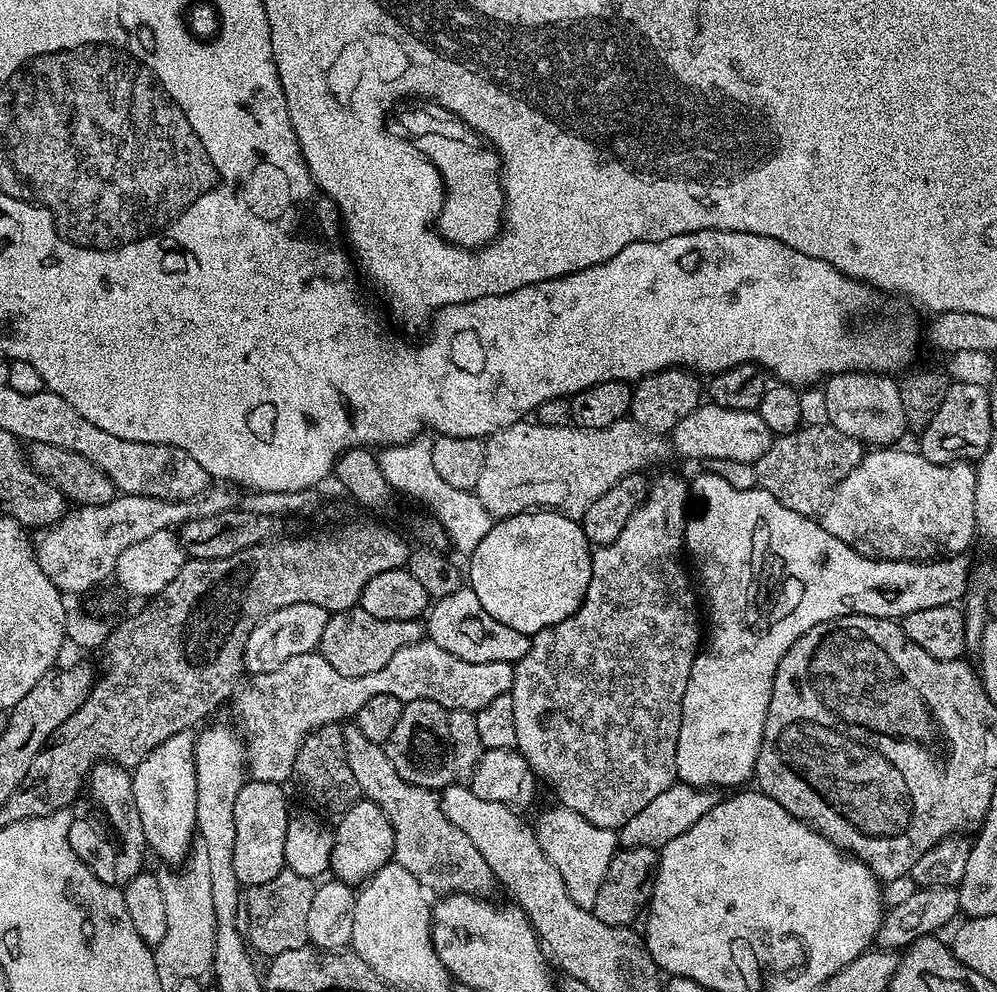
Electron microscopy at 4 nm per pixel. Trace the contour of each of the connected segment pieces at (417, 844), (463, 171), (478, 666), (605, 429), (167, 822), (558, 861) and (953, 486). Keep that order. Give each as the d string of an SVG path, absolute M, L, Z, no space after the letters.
M355 722L349 723L343 733L346 762L350 762L350 770L354 770L361 797L377 804L382 814L390 818L390 826L394 830L395 863L406 866L406 870L410 870L420 885L432 894L488 894L491 888L495 889L496 876L490 866L486 866L486 858L482 858L474 842L470 842L470 838L458 830L458 826L445 818L440 809L439 795L403 780L394 770L394 762L390 762L383 747L370 742L370 738L358 730Z
M421 115L405 117L409 129L418 135L423 148L440 165L440 172L444 172L444 180L448 180L448 208L444 208L444 232L452 236L453 240L460 240L460 244L480 244L480 240L488 240L496 229L496 219L500 217L500 188L496 188L496 165L500 160L492 160L460 124L444 124L444 120L431 120Z
M430 639L419 640L410 646L402 646L382 670L374 670L374 674L366 674L362 678L346 678L326 662L326 658L319 651L307 652L291 656L278 670L263 672L249 679L249 684L235 693L236 720L239 731L242 733L248 749L248 763L246 772L253 780L274 782L283 785L284 780L291 781L294 776L294 762L298 756L301 742L315 730L327 724L340 722L343 716L355 717L358 710L370 698L378 694L390 694L402 701L433 700L449 710L470 710L476 713L482 706L494 702L494 698L511 693L514 682L514 667L506 662L466 662L462 658L454 658L442 646L438 646Z
M630 418L619 420L610 426L602 426L601 428L577 428L575 426L563 428L562 426L542 426L535 422L521 422L512 424L508 428L504 428L502 431L487 437L484 445L482 474L478 474L478 482L474 491L476 497L482 502L482 506L486 506L486 510L493 518L517 516L519 512L531 512L533 510L551 510L553 512L561 512L563 516L569 516L571 520L579 521L586 514L586 510L590 510L592 503L598 502L598 498L602 498L602 494L606 494L606 490L610 490L610 486L614 486L621 478L630 475L632 472L648 470L644 468L650 467L651 464L662 463L667 456L670 456L669 441L661 438L655 432L646 431L646 429L638 426Z
M191 731L166 738L132 772L134 802L138 802L138 818L142 818L145 845L165 860L165 865L180 866L193 851L196 836L196 803L198 786L194 770L196 736Z
M555 807L534 820L536 837L546 858L554 862L554 870L562 874L562 882L566 882L566 894L570 894L578 906L590 910L598 898L602 878L606 878L606 870L610 870L610 862L617 854L617 833L610 828L594 826L594 822L586 822L586 818L574 810Z
M876 446L832 489L818 519L834 538L872 560L930 560L945 554L962 554L978 529L974 518L976 469L971 463L935 464L919 451L903 452L900 446Z

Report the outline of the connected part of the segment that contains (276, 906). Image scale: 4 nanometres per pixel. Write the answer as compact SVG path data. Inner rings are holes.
M286 866L280 871L280 873L278 874L278 878L270 878L270 882L262 882L261 884L251 885L251 887L247 889L246 895L243 897L242 900L242 912L243 915L246 917L246 920L248 916L246 939L249 945L251 945L251 947L255 949L257 953L259 953L258 951L260 951L261 954L264 955L264 958L271 958L273 956L277 956L278 954L286 954L286 950L298 950L299 948L305 947L305 945L309 943L308 931L306 930L306 914L310 910L310 902L312 901L312 899L314 899L314 894L316 893L316 890L317 885L313 883L313 881L306 879L302 874L294 874Z

